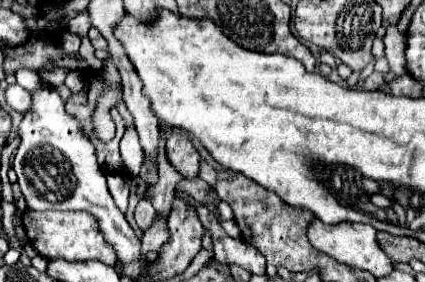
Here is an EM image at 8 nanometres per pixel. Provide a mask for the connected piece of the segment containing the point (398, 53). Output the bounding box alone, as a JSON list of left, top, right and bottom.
[384,25,406,75]

